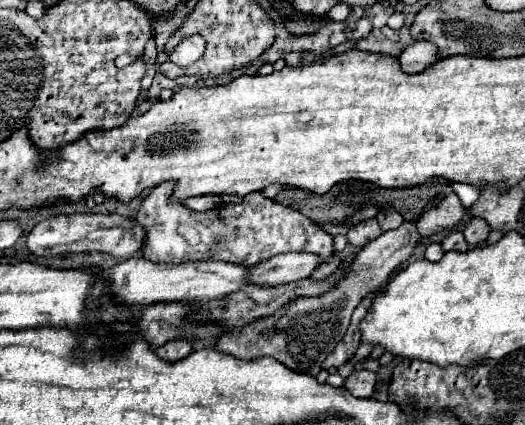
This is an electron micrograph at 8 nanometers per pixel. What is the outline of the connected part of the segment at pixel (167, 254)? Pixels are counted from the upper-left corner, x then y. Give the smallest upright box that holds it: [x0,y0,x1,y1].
[137,183,333,265]

